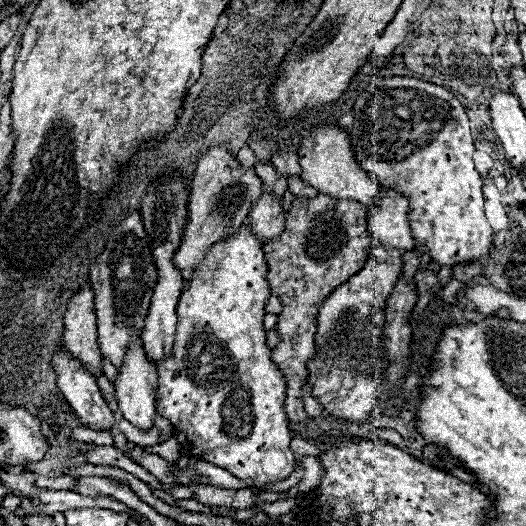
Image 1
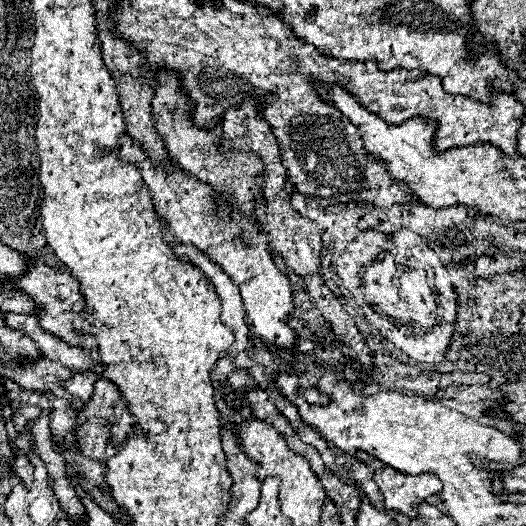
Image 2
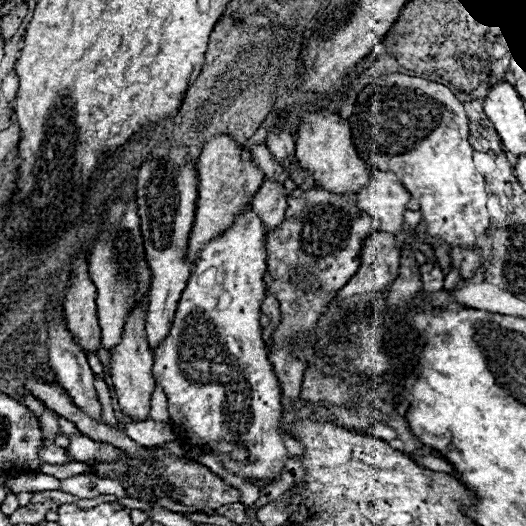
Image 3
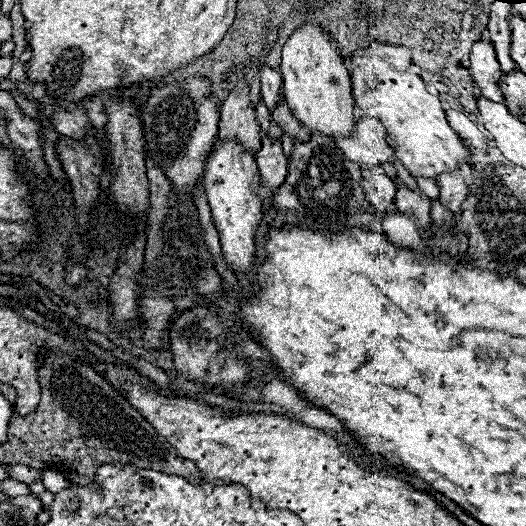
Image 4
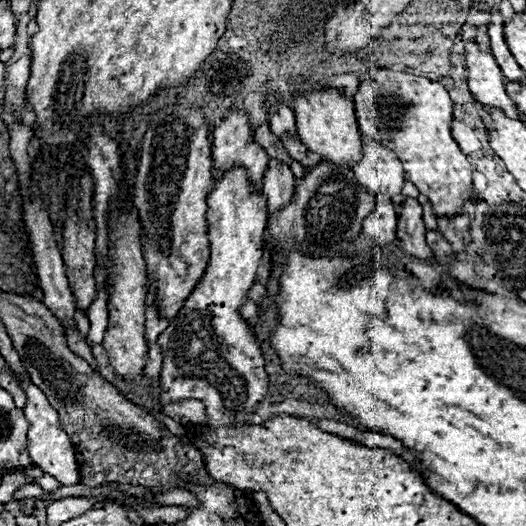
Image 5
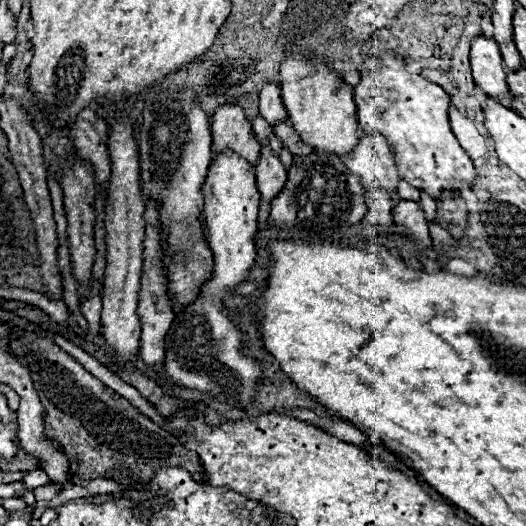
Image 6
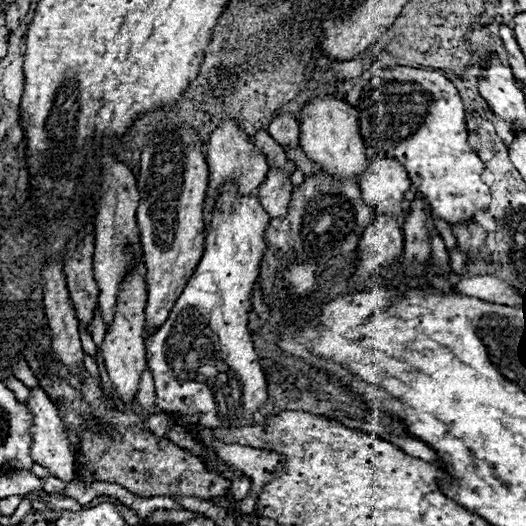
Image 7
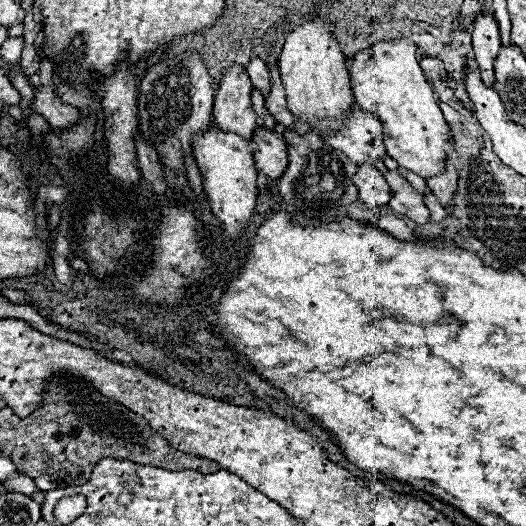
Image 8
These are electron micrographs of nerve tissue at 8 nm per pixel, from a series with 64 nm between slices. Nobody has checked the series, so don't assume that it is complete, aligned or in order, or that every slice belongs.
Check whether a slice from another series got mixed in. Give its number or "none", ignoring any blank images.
2

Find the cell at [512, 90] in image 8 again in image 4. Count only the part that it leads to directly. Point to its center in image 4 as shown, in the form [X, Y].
[523, 95]

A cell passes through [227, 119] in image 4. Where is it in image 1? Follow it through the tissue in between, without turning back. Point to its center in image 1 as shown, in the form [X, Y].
[222, 194]

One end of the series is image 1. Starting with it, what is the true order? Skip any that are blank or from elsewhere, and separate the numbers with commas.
1, 3, 7, 5, 6, 4, 8

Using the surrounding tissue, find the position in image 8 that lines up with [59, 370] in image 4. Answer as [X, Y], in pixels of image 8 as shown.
[58, 377]

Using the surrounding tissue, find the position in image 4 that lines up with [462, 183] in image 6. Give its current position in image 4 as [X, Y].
[466, 176]

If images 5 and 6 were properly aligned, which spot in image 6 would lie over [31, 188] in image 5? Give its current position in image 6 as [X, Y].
[34, 188]

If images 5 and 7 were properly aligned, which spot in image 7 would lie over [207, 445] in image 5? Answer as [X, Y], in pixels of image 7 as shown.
[199, 444]

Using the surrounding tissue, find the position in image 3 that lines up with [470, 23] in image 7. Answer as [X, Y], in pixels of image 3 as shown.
[472, 32]

